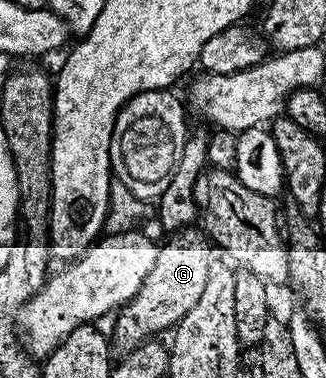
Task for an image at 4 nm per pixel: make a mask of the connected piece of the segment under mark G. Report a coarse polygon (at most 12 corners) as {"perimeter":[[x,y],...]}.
{"perimeter":[[173,231],[115,315],[115,355],[173,329],[204,292],[214,250]]}

